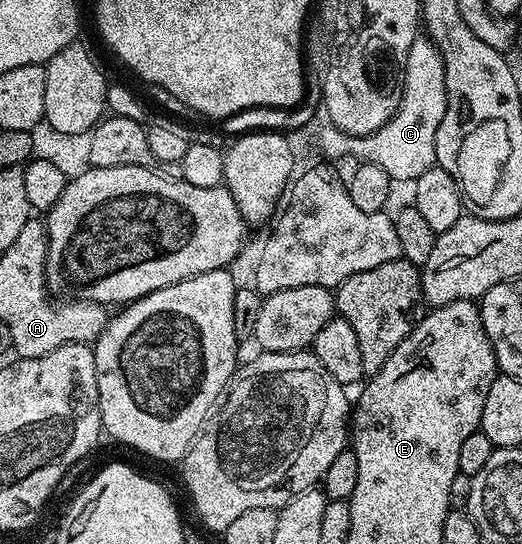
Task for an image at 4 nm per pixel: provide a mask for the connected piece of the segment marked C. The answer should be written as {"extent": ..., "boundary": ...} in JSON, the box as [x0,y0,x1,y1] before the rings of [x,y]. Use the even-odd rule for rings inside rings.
{"extent":[320,36,446,183],"boundary":[[[417,36],[410,44],[410,56],[406,56],[404,91],[398,108],[382,128],[365,138],[355,138],[331,124],[325,125],[320,134],[320,150],[328,158],[344,158],[353,154],[360,162],[369,162],[397,183],[411,183],[422,172],[436,165],[436,137],[438,124],[446,116],[446,72],[443,56],[427,36]],[[400,181],[400,182],[399,182]]]}

